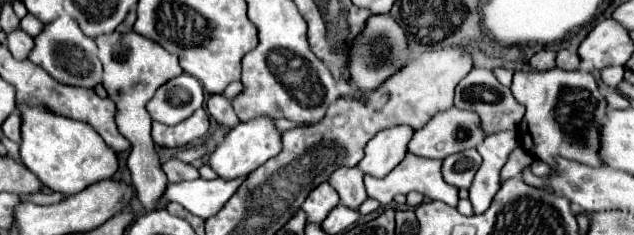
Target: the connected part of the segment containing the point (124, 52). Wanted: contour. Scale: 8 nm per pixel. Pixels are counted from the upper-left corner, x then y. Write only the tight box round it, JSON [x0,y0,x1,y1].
[97,32,183,210]

